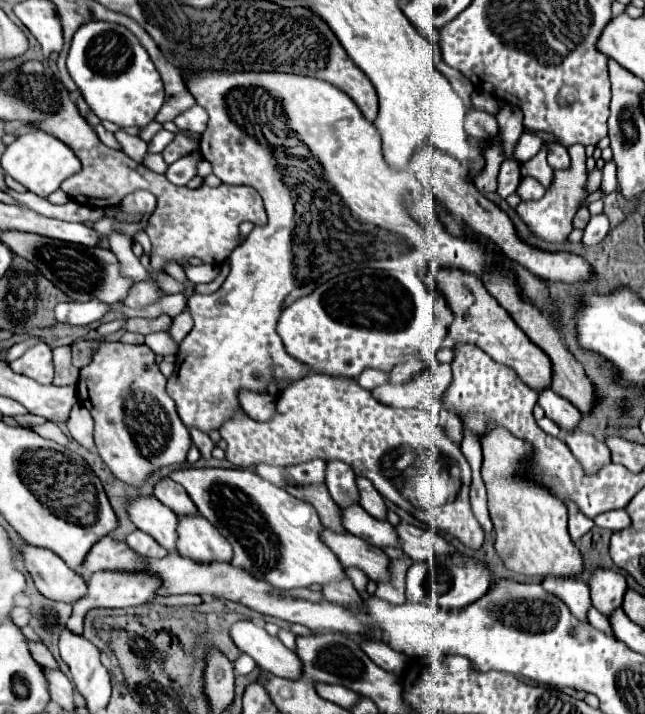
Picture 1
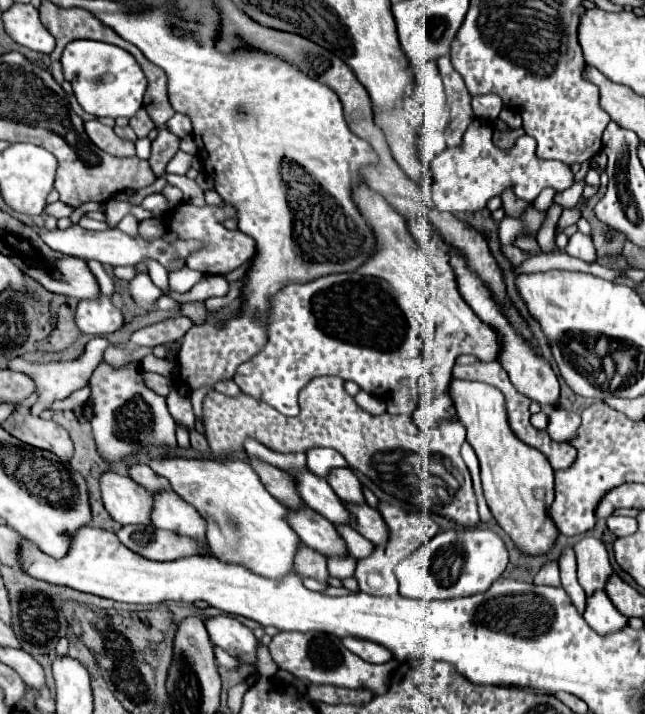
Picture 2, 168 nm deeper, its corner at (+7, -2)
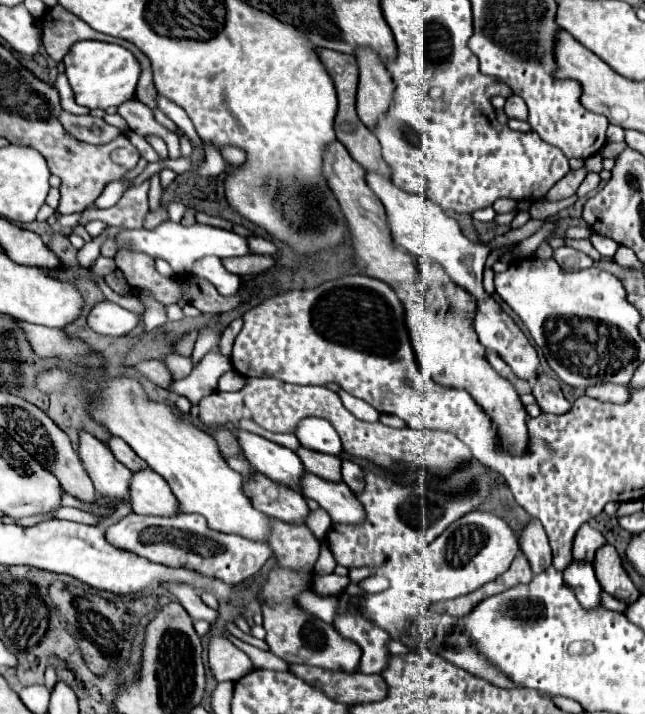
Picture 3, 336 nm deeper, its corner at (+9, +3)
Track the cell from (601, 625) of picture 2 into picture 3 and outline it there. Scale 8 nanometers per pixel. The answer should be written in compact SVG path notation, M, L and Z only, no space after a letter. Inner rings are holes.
M573 560L571 568L567 568L567 572L563 572L563 578L583 608L593 610L593 608L601 606L603 588L601 588L591 564L579 564Z

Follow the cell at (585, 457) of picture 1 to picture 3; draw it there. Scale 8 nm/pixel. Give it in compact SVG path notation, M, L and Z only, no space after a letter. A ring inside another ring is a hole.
M541 374L539 382L533 384L533 396L539 408L547 414L565 414L571 410L571 404L563 396L557 380L549 378L547 374Z

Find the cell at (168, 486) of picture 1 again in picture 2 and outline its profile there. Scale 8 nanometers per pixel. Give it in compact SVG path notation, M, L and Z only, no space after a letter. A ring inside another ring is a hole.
M143 463L131 465L131 467L129 467L129 475L131 475L139 485L143 485L147 491L151 491L151 493L171 489L169 481L165 481L163 477L157 477L157 475L155 475L147 465L143 465Z

